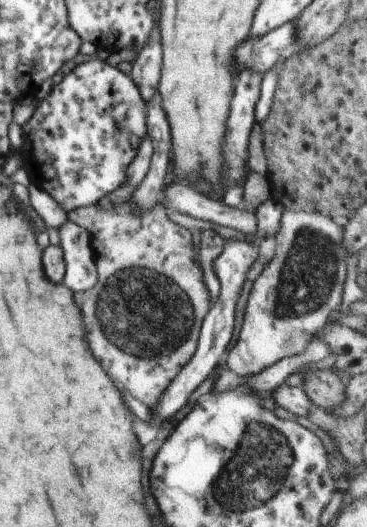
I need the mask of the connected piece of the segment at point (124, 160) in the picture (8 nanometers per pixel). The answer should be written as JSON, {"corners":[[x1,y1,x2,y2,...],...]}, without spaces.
{"corners":[[97,56,81,58,74,71,60,76,50,94,39,103,30,120,22,126,20,153,30,180,43,192,48,192,66,213,97,204,104,196,118,190,126,182,130,162,146,136,146,102,130,76]]}

